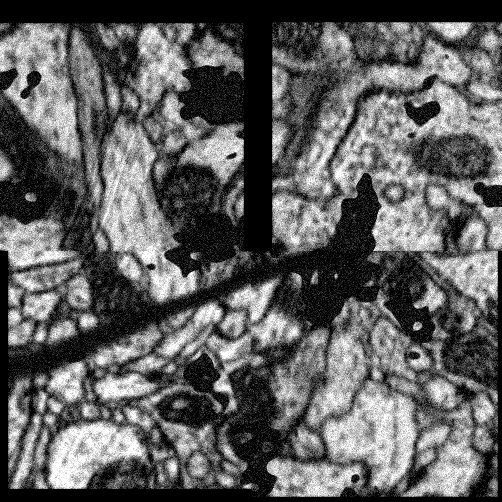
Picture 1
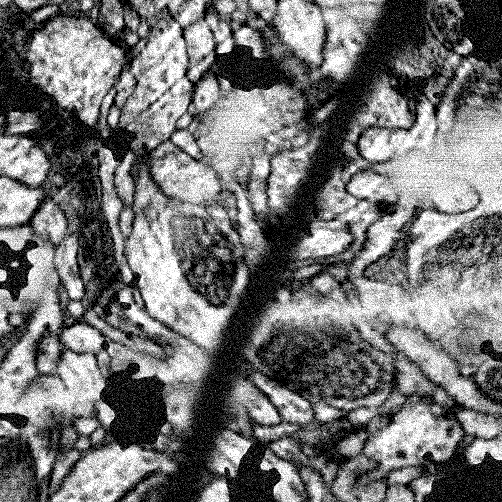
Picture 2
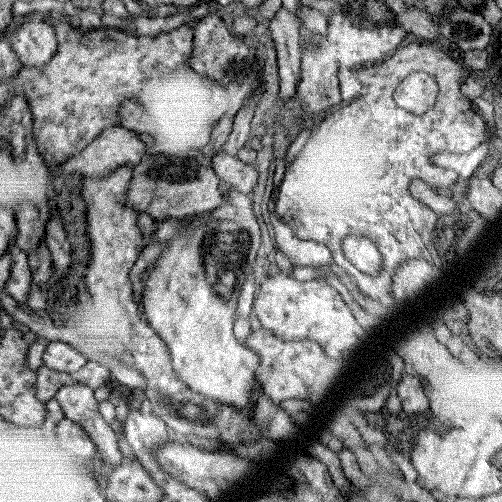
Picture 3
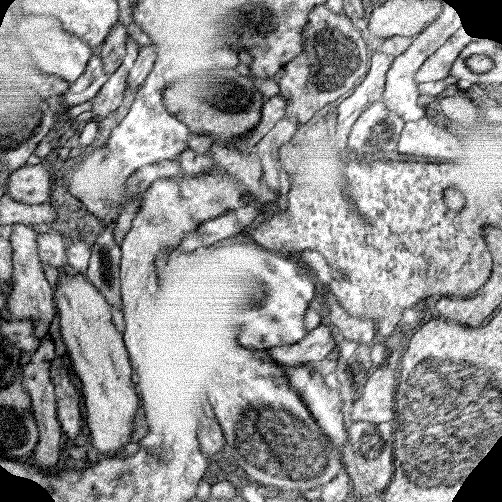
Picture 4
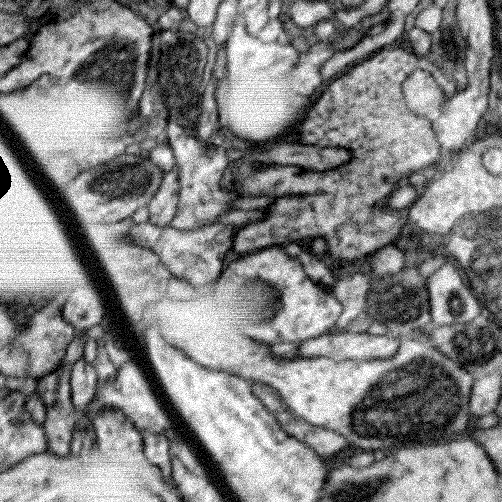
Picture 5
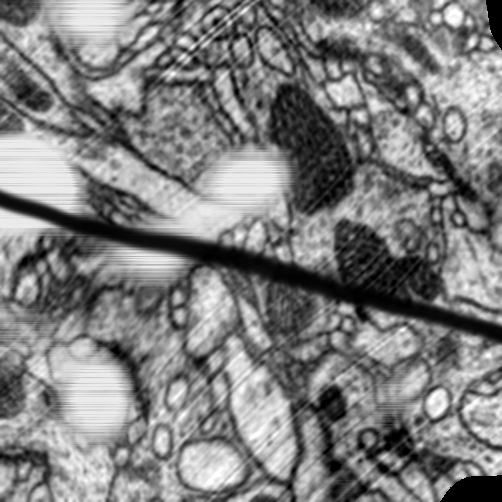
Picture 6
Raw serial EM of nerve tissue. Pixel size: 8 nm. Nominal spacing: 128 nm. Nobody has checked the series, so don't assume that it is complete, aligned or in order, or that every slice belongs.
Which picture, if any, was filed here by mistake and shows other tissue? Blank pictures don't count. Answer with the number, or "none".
6

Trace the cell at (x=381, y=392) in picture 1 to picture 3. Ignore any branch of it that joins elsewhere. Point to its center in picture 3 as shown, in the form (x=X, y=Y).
(x=413, y=398)

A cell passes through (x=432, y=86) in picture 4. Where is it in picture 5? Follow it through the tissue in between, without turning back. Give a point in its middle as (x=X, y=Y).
(x=270, y=34)

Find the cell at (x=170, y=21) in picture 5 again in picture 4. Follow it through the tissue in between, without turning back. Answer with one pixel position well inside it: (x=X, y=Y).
(x=335, y=4)

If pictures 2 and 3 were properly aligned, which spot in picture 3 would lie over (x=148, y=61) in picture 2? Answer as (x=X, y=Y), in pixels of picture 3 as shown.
(x=163, y=65)

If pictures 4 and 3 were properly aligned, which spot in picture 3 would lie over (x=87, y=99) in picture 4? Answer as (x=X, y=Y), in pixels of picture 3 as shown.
(x=27, y=267)

